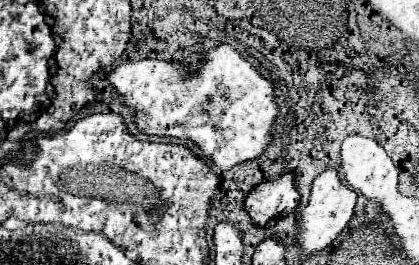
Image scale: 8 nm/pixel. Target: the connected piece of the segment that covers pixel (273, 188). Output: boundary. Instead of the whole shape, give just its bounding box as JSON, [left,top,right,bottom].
[245,175,299,227]

